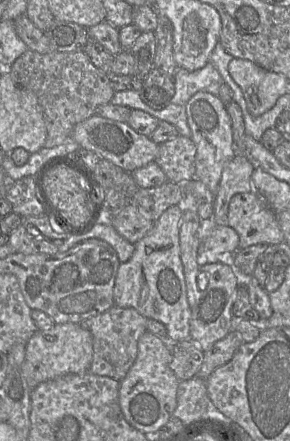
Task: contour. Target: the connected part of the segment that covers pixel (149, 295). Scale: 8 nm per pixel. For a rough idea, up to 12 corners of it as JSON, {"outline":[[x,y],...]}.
{"outline":[[182,205],[120,263],[114,305],[190,338]]}

